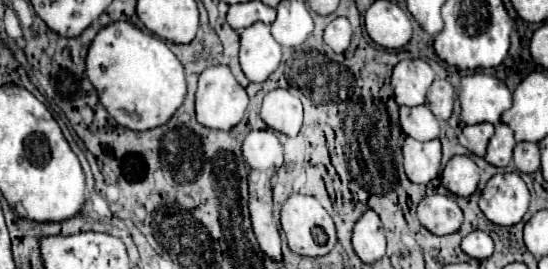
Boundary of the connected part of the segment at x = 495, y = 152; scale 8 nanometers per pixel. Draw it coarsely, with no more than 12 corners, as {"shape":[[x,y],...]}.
{"shape":[[495,125],[485,161],[507,167],[515,149],[513,131]]}

